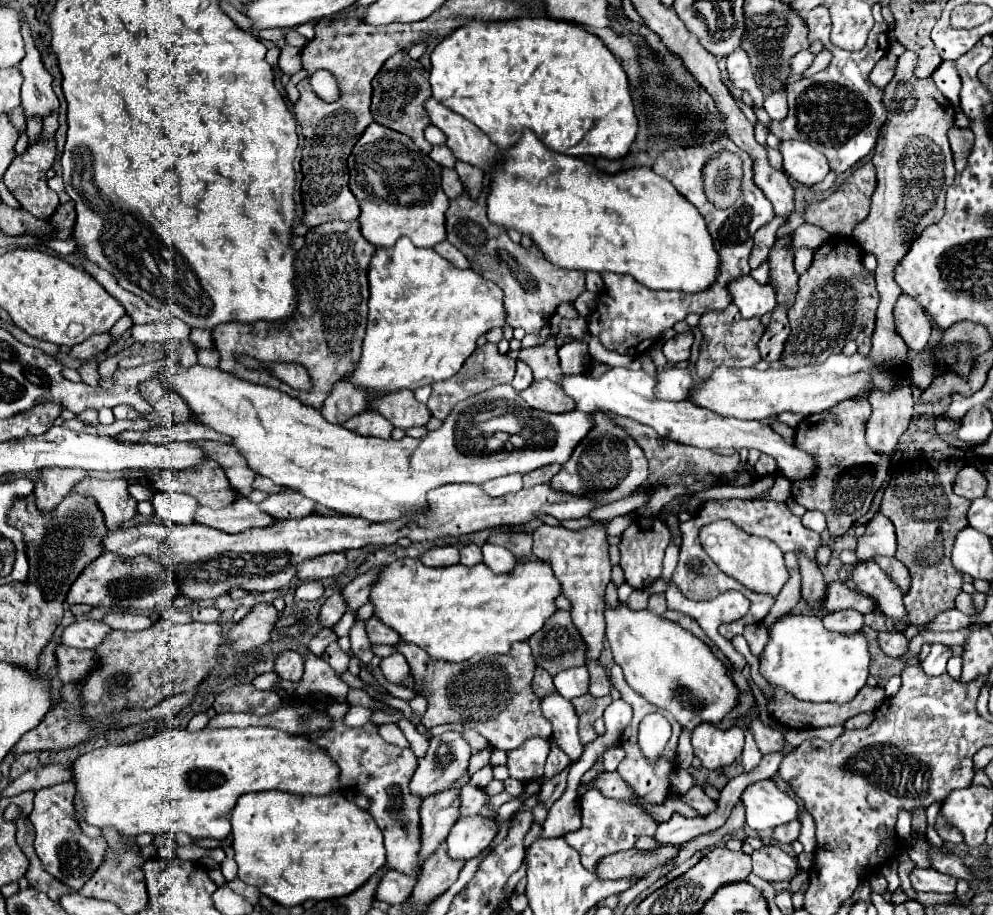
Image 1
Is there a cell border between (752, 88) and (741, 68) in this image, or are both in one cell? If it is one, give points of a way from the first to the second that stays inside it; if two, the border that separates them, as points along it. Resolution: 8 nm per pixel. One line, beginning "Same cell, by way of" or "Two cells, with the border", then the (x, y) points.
Same cell, by way of (748, 77)

